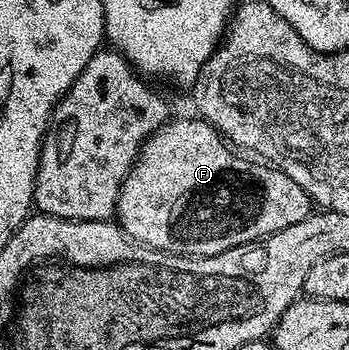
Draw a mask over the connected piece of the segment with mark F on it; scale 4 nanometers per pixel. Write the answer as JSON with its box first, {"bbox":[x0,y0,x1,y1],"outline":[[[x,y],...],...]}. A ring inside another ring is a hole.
{"bbox":[115,116,314,258],"outline":[[[199,116],[191,117],[173,117],[171,120],[165,122],[164,125],[158,127],[145,140],[144,147],[140,150],[140,157],[136,159],[136,163],[132,166],[132,171],[128,173],[126,180],[122,184],[120,195],[116,201],[115,217],[118,219],[118,225],[133,240],[141,242],[144,246],[166,252],[167,254],[182,254],[194,258],[205,258],[206,256],[214,256],[218,252],[226,252],[230,248],[241,246],[247,242],[258,242],[261,238],[270,236],[274,232],[282,232],[282,228],[290,228],[290,224],[298,224],[298,220],[306,220],[306,216],[313,213],[314,203],[312,199],[308,197],[306,191],[298,188],[298,184],[294,184],[294,180],[290,180],[290,176],[286,176],[283,172],[273,168],[271,165],[261,164],[259,161],[237,152],[211,124],[205,122]]]}

